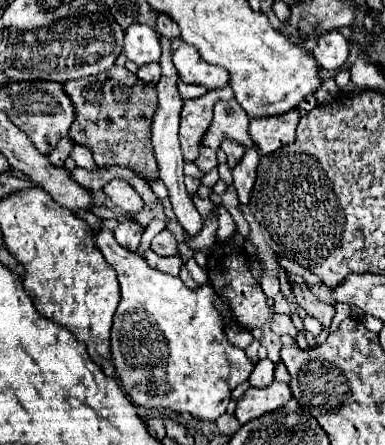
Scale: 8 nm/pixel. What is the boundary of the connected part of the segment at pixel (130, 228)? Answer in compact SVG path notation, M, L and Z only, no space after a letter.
M121 220L117 222L117 226L113 228L113 234L115 234L115 240L127 248L127 250L137 250L139 242L141 242L141 234L143 234L143 226L133 222L133 220Z

